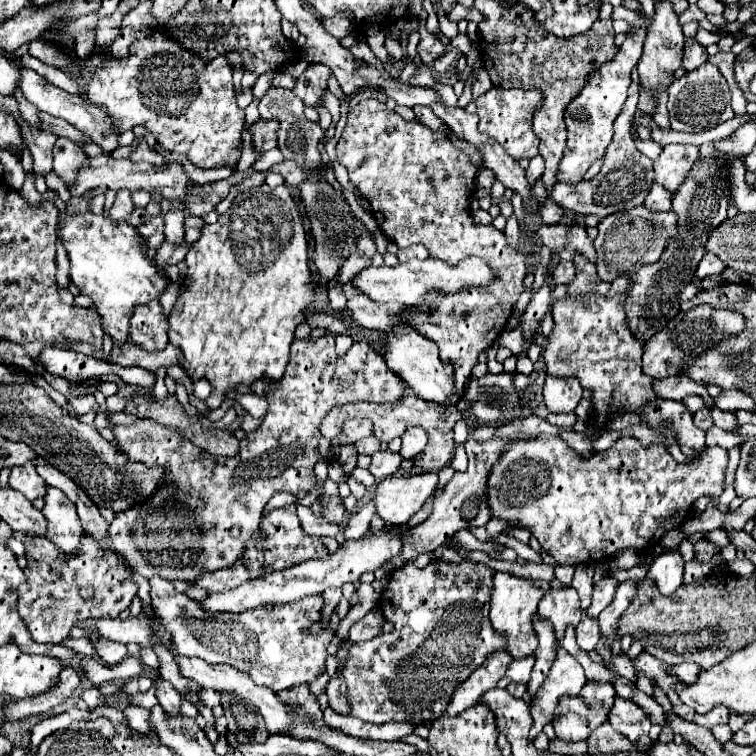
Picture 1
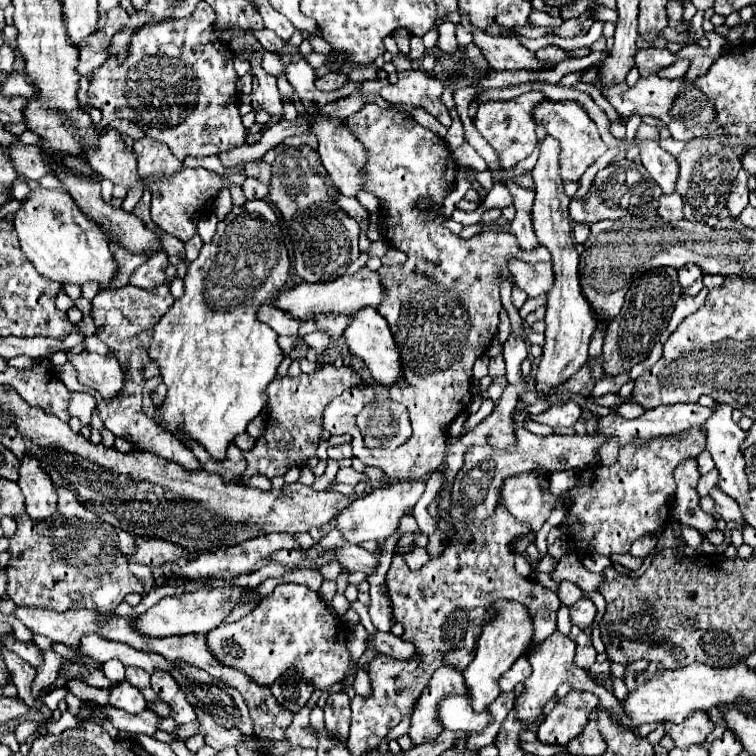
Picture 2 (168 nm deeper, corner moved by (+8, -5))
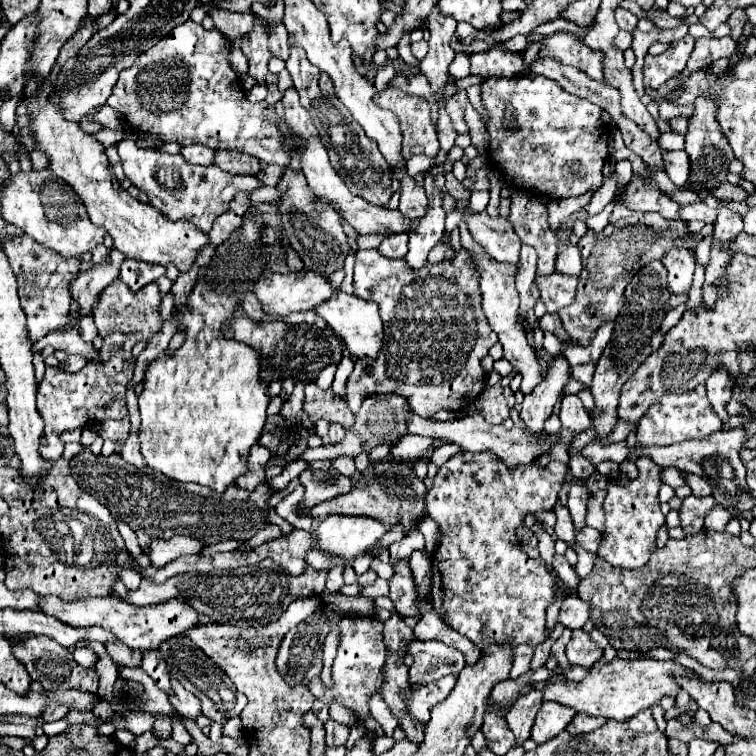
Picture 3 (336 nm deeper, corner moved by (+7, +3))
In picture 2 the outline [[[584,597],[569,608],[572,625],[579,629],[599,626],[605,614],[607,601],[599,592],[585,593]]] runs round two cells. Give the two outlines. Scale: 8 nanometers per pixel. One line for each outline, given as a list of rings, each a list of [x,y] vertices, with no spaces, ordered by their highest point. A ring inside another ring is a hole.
[[[592,591],[591,593],[585,593],[583,596],[587,597],[588,599],[591,599],[591,601],[593,601],[593,604],[597,608],[596,615],[593,619],[594,621],[592,621],[591,623],[591,627],[599,626],[599,623],[601,619],[603,619],[605,611],[607,611],[606,610],[607,601],[605,600],[605,597],[603,597],[601,593],[595,591]]]
[[[583,597],[572,604],[569,608],[572,625],[577,625],[579,629],[590,628],[597,612],[597,608],[591,599]]]

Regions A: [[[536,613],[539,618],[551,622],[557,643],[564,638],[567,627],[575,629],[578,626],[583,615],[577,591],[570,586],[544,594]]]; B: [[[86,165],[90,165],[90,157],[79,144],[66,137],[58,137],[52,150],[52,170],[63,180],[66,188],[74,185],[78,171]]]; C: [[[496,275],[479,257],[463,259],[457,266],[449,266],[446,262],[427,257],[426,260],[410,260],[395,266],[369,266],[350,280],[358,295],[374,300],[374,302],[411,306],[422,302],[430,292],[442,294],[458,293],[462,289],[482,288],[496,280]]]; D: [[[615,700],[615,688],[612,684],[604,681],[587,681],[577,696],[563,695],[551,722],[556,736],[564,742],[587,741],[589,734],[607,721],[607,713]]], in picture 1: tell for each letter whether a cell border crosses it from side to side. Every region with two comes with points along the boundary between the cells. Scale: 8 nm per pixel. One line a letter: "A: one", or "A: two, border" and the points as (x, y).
A: one
B: one
C: one
D: one

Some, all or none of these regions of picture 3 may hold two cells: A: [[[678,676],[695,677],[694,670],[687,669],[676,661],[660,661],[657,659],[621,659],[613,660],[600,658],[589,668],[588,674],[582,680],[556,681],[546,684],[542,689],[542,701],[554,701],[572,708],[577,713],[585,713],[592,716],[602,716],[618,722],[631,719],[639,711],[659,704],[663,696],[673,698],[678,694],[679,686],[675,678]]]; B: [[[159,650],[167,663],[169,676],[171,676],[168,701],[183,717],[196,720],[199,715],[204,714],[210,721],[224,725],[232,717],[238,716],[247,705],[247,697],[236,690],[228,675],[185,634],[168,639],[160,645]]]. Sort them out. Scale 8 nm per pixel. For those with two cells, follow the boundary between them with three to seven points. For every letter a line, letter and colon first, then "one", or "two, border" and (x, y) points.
A: one
B: two, border (171, 678), (176, 679), (197, 699), (201, 713)

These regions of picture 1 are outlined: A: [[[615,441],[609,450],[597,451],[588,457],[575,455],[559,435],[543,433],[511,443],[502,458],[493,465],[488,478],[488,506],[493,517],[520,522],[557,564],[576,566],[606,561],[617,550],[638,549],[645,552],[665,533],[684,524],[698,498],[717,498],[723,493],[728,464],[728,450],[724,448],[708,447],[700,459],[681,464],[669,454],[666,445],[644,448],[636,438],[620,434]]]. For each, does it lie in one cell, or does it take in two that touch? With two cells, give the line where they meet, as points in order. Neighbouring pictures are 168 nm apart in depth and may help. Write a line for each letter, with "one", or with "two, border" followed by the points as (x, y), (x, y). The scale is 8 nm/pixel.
A: one

